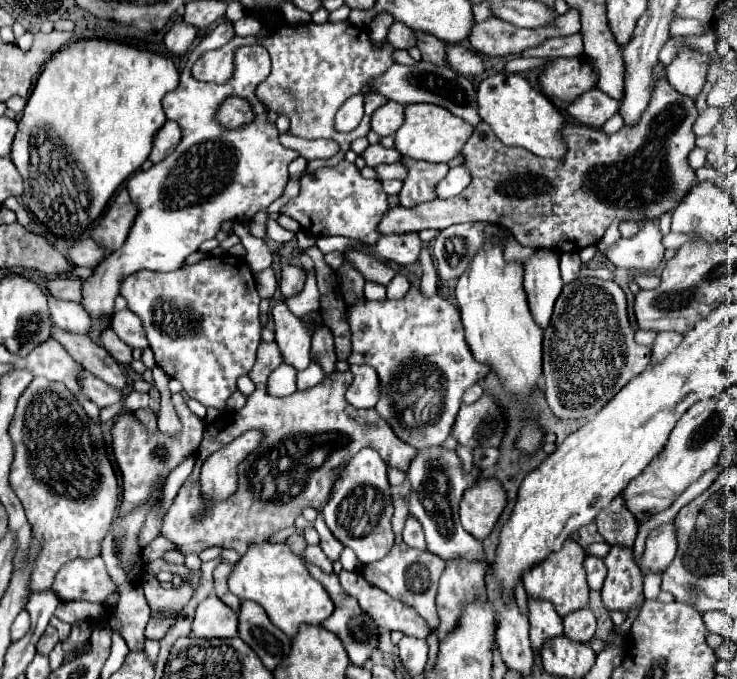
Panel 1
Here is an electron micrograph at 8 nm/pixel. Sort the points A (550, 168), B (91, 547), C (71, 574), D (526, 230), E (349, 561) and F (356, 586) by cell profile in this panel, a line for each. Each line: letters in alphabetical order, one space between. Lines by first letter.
A D
B
C
E
F

